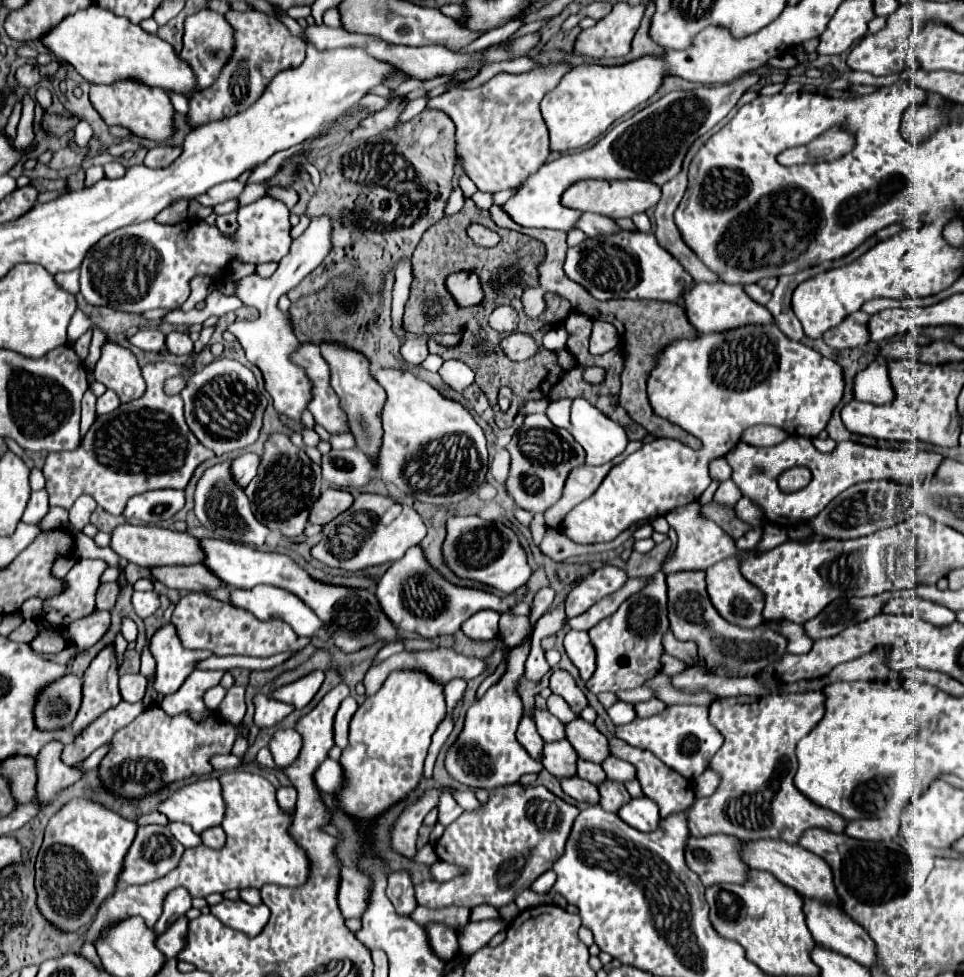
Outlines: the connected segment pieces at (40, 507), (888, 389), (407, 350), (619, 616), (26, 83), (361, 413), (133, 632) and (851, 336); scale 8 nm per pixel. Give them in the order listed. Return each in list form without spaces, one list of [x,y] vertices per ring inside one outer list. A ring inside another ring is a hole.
[[[45,489],[31,491],[29,505],[27,505],[27,509],[25,509],[25,513],[23,513],[21,519],[23,519],[25,523],[35,525],[35,523],[39,523],[39,519],[47,513],[47,509],[49,509],[49,495],[47,495],[47,491],[45,491]]]
[[[877,357],[865,371],[857,373],[855,377],[855,399],[875,405],[885,405],[893,401],[893,387],[889,383],[889,371],[887,371],[889,359]]]
[[[409,337],[401,345],[401,357],[411,365],[419,365],[427,355],[427,339],[423,337]]]
[[[659,571],[649,579],[645,589],[631,595],[611,617],[587,631],[597,653],[597,669],[585,687],[597,695],[603,691],[637,689],[651,681],[661,671],[661,655],[665,653],[663,635],[667,631],[667,585],[665,575]]]
[[[27,63],[27,65],[17,69],[17,83],[21,87],[31,87],[31,85],[37,85],[39,81],[41,81],[41,73],[39,73],[37,65]]]
[[[321,341],[319,347],[331,369],[331,387],[347,415],[355,445],[369,457],[373,465],[377,465],[377,453],[381,451],[381,409],[385,405],[385,391],[381,385],[377,385],[377,379],[371,373],[371,365],[365,361],[365,357],[361,357],[361,353],[353,353],[353,349],[341,349],[341,345],[333,345],[331,341]]]
[[[123,617],[123,621],[121,621],[121,633],[123,633],[123,637],[129,643],[135,641],[135,637],[137,637],[137,625],[135,625],[135,621],[129,619],[129,617]]]
[[[863,311],[851,313],[841,325],[829,329],[823,335],[823,341],[831,349],[837,349],[837,351],[863,347],[865,343],[869,343],[869,329],[867,329],[869,319],[871,319],[871,315],[867,315]]]

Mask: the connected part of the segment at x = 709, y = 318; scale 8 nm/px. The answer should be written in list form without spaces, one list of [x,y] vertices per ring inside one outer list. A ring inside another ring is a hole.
[[[695,283],[689,293],[683,295],[685,299],[685,311],[691,321],[691,325],[699,333],[723,333],[735,327],[745,327],[745,325],[773,325],[773,315],[749,299],[743,291],[743,285],[729,285],[729,283]]]

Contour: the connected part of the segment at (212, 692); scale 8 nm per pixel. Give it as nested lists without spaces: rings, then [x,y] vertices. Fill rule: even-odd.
[[[217,685],[217,687],[213,687],[213,689],[207,689],[205,691],[205,697],[203,697],[203,701],[205,701],[205,705],[209,707],[209,709],[217,709],[217,705],[221,703],[221,699],[225,697],[225,689],[221,687],[221,685]]]

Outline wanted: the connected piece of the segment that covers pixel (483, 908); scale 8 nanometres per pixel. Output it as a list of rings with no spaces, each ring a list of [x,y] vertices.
[[[479,905],[471,909],[471,921],[485,921],[485,919],[501,919],[501,915],[491,905]]]

